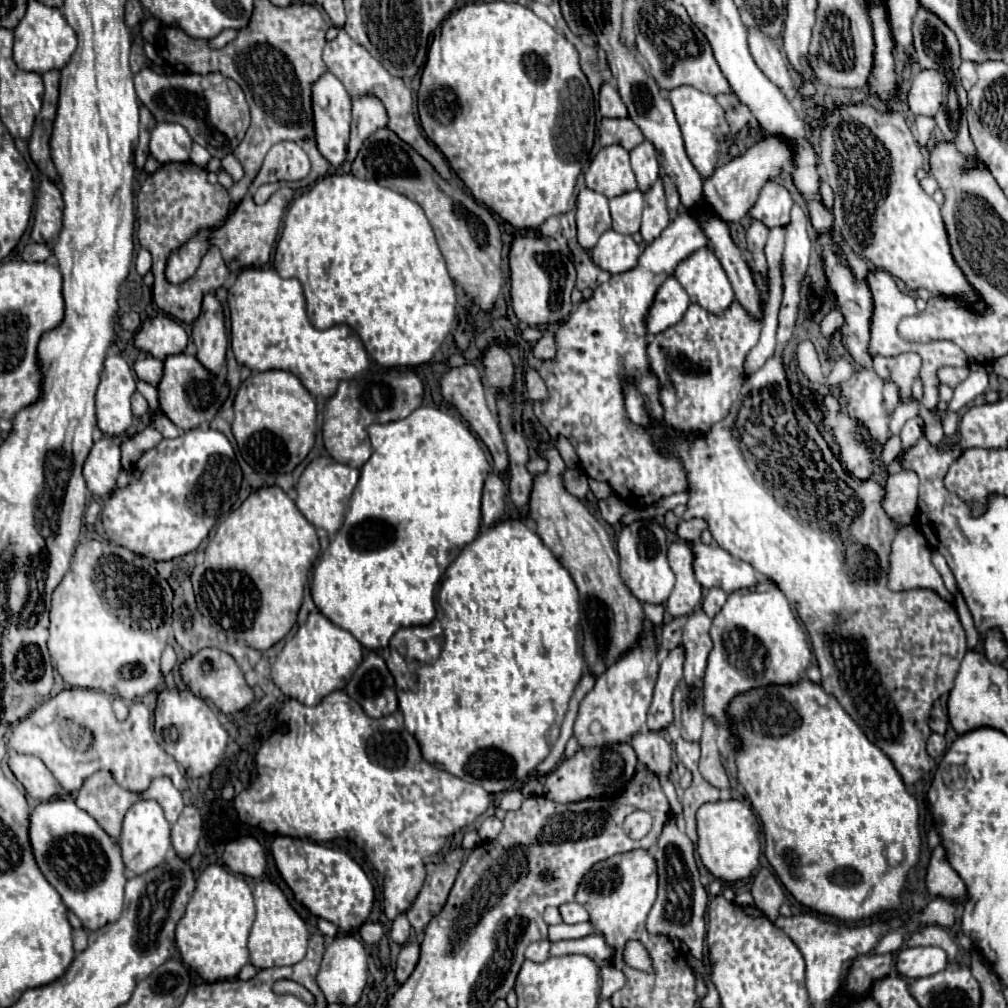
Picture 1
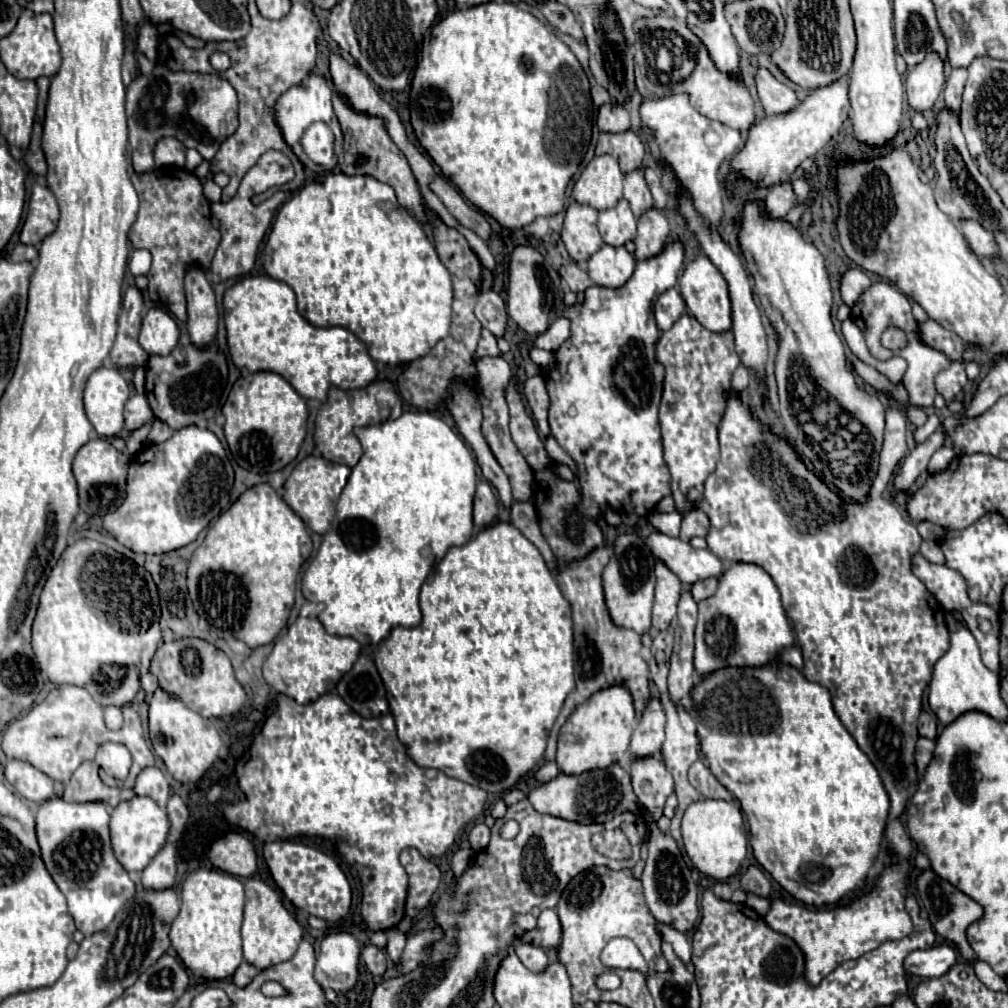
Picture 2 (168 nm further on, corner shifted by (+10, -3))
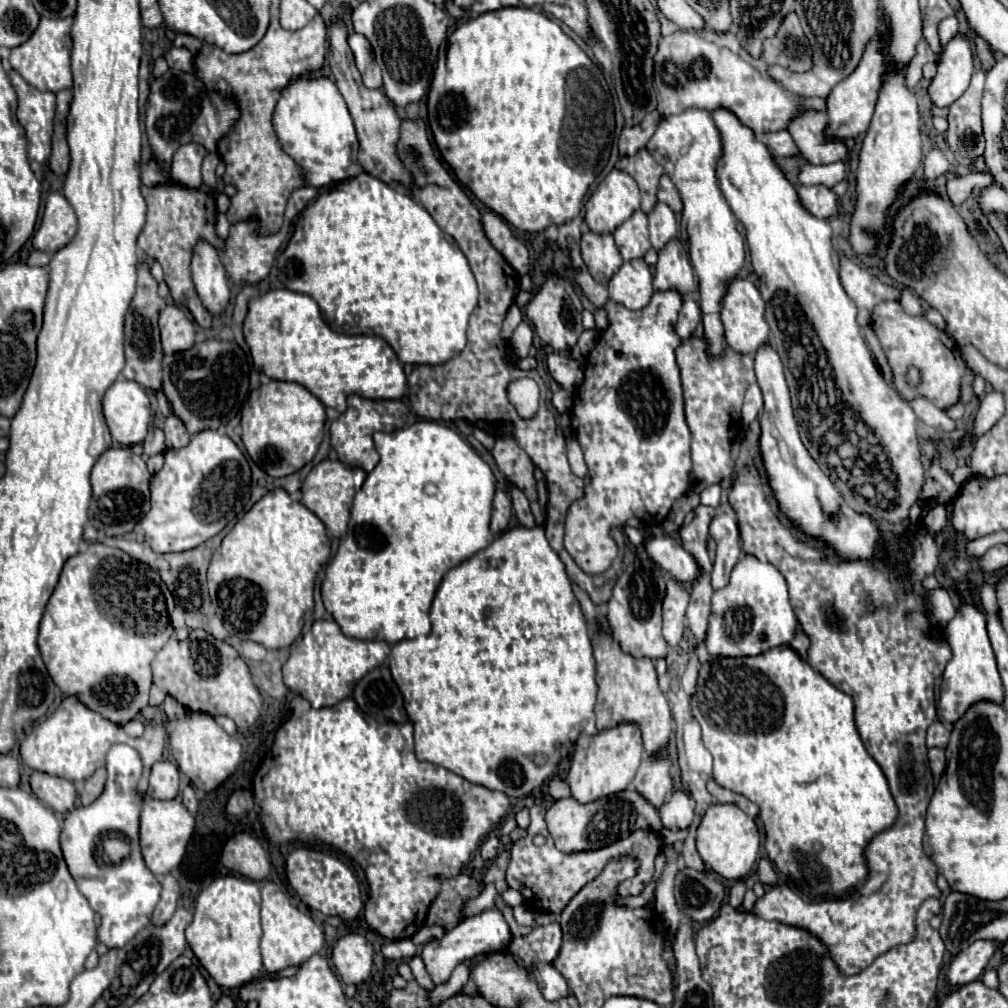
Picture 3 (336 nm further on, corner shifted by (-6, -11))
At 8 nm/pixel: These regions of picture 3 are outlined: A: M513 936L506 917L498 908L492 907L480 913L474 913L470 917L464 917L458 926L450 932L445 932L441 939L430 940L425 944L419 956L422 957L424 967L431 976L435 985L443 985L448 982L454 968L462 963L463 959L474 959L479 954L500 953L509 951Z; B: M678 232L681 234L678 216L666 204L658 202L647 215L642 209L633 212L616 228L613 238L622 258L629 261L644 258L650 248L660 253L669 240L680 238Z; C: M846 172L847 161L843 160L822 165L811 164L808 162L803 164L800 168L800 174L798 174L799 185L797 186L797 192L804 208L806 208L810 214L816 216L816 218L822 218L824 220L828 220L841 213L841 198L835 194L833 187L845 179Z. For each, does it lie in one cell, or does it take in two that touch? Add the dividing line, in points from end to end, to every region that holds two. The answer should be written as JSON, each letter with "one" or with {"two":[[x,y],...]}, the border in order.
{"A":"one","B":{"two":[[647,215],[648,238],[651,247]]},"C":{"two":[[799,185],[823,184],[832,188]]}}

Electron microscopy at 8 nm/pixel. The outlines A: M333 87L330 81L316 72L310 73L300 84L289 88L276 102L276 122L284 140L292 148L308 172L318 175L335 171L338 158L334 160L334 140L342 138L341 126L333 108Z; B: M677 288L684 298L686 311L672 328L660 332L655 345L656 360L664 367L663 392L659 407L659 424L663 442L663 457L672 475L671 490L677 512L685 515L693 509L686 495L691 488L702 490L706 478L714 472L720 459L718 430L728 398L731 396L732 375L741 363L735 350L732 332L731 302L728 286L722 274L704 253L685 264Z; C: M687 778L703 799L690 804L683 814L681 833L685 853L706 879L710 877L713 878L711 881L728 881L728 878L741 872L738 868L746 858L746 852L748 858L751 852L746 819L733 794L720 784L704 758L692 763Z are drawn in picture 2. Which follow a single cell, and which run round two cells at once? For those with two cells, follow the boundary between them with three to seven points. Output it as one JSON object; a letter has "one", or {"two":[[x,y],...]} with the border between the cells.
{"A":"one","B":{"two":[[686,310],[707,329],[712,331],[730,329]]},"C":{"two":[[703,799],[718,799],[733,800]]}}

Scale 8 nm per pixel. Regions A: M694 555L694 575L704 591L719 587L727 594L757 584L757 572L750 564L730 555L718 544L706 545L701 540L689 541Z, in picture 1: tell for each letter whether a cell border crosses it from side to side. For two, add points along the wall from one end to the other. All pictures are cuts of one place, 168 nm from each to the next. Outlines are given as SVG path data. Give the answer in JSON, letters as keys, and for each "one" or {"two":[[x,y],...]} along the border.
{"A":"one"}

